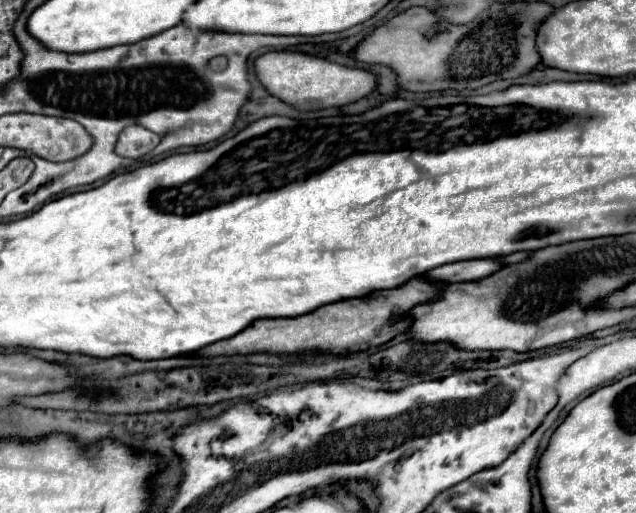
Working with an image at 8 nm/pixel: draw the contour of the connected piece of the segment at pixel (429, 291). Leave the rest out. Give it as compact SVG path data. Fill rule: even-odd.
M411 278L407 284L391 290L377 290L363 298L349 298L343 302L321 306L309 314L295 318L267 318L257 320L247 326L237 336L205 346L191 356L231 356L231 354L297 354L297 352L331 352L331 354L349 354L361 352L371 346L381 346L403 334L409 328L409 310L415 304L427 302L439 294L439 284L431 284L423 278Z

